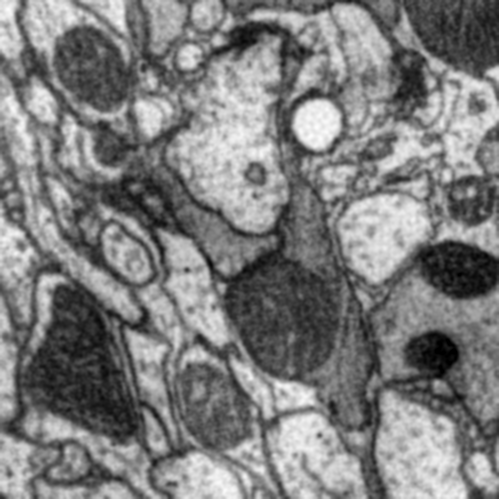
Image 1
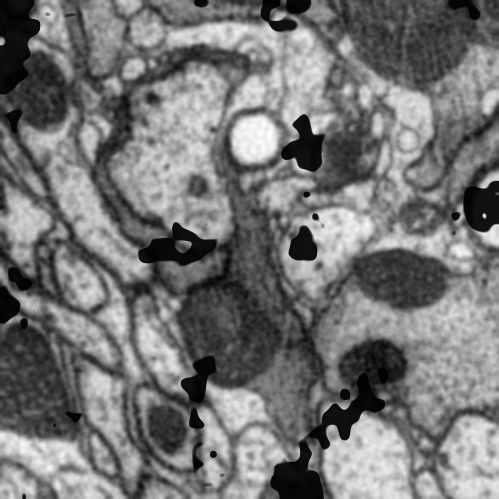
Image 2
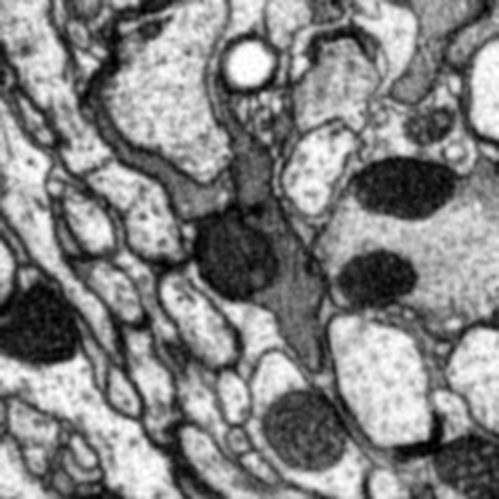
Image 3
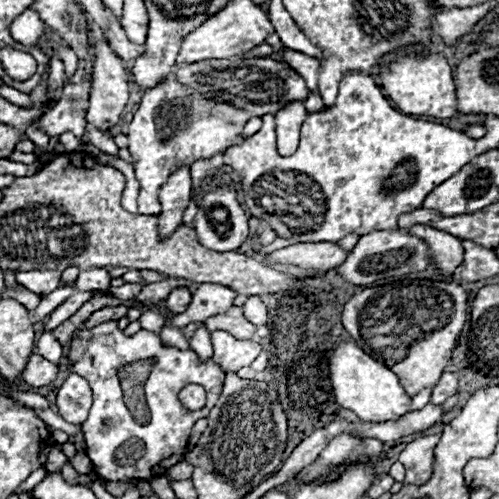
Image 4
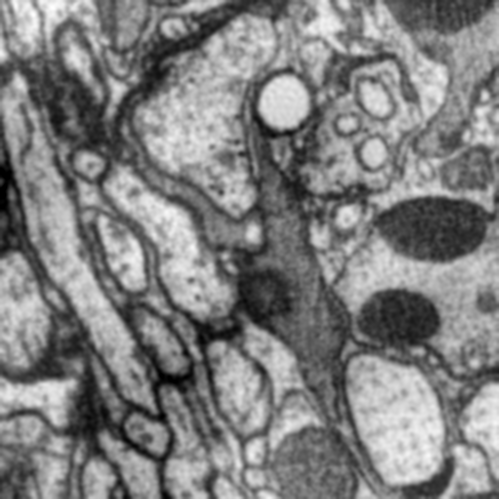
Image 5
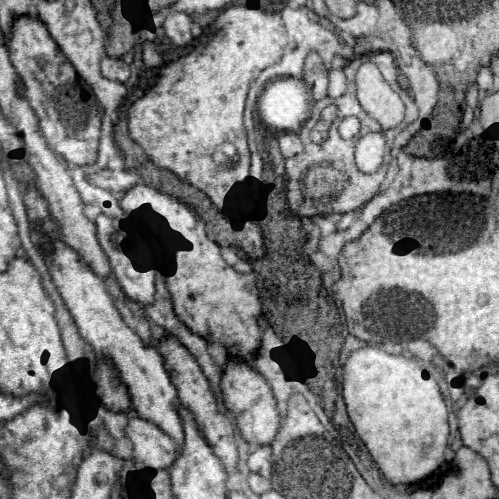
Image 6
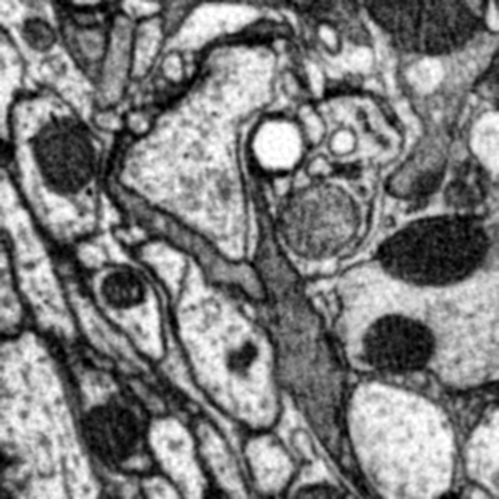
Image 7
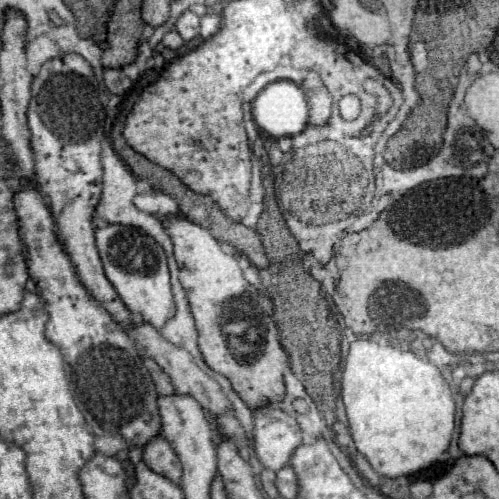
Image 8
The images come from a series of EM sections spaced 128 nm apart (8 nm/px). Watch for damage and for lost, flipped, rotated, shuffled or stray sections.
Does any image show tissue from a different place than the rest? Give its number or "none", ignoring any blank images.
4

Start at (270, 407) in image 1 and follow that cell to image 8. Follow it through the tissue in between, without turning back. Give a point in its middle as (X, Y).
(286, 479)

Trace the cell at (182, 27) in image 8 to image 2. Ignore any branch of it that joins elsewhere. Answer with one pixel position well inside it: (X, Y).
(134, 70)

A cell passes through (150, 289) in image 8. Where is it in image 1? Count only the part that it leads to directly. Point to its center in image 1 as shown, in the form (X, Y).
(121, 253)

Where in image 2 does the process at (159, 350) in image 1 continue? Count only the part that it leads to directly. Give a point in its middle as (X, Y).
(103, 393)

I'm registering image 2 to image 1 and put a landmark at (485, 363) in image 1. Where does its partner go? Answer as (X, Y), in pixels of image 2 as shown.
(429, 377)

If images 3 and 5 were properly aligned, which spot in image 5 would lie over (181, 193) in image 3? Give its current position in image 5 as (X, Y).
(209, 224)

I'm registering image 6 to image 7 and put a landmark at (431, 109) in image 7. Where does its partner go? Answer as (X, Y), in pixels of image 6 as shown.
(439, 76)

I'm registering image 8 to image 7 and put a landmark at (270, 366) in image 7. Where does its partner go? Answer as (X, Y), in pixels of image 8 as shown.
(268, 327)

